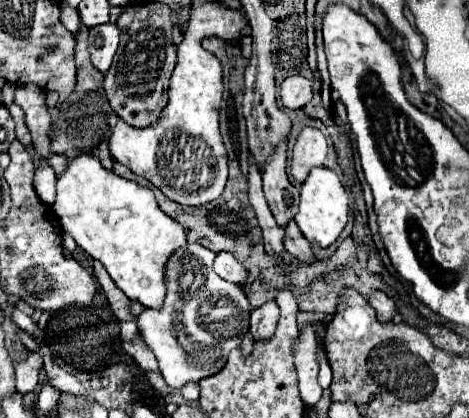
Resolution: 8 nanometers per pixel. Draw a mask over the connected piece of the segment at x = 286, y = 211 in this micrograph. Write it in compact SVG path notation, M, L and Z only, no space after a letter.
M283 140L279 142L279 146L275 146L275 154L267 158L267 166L263 166L263 192L281 228L287 224L287 220L295 216L299 204L299 190L289 182L285 166L287 166L287 142Z

